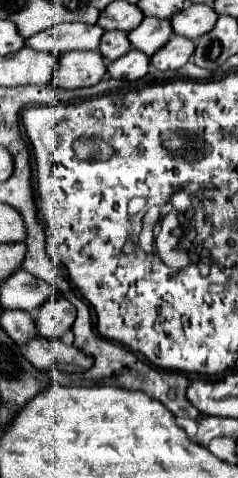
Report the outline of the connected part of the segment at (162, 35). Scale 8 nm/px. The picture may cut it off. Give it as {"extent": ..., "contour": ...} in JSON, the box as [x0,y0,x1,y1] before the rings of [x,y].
{"extent":[128,16,174,56],"contour":[[[148,16],[140,22],[138,28],[134,28],[128,34],[128,38],[136,50],[142,50],[144,54],[152,56],[170,40],[172,34],[174,34],[174,30],[170,26],[170,20]]]}

